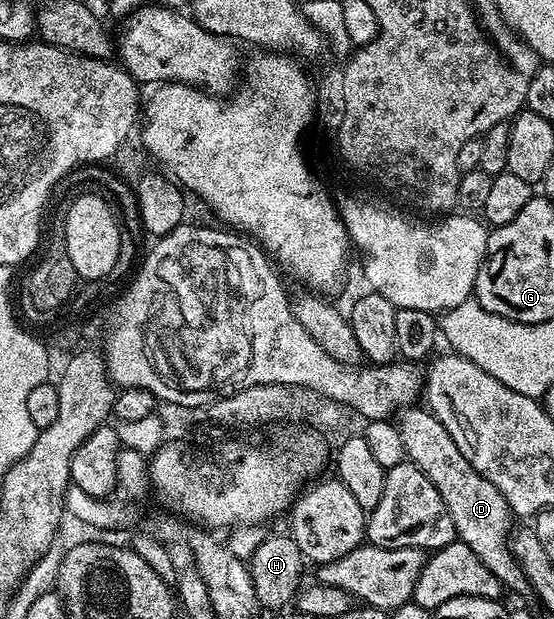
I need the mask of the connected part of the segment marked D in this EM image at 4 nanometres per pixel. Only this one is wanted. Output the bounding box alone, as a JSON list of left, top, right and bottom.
[396,407,533,601]

